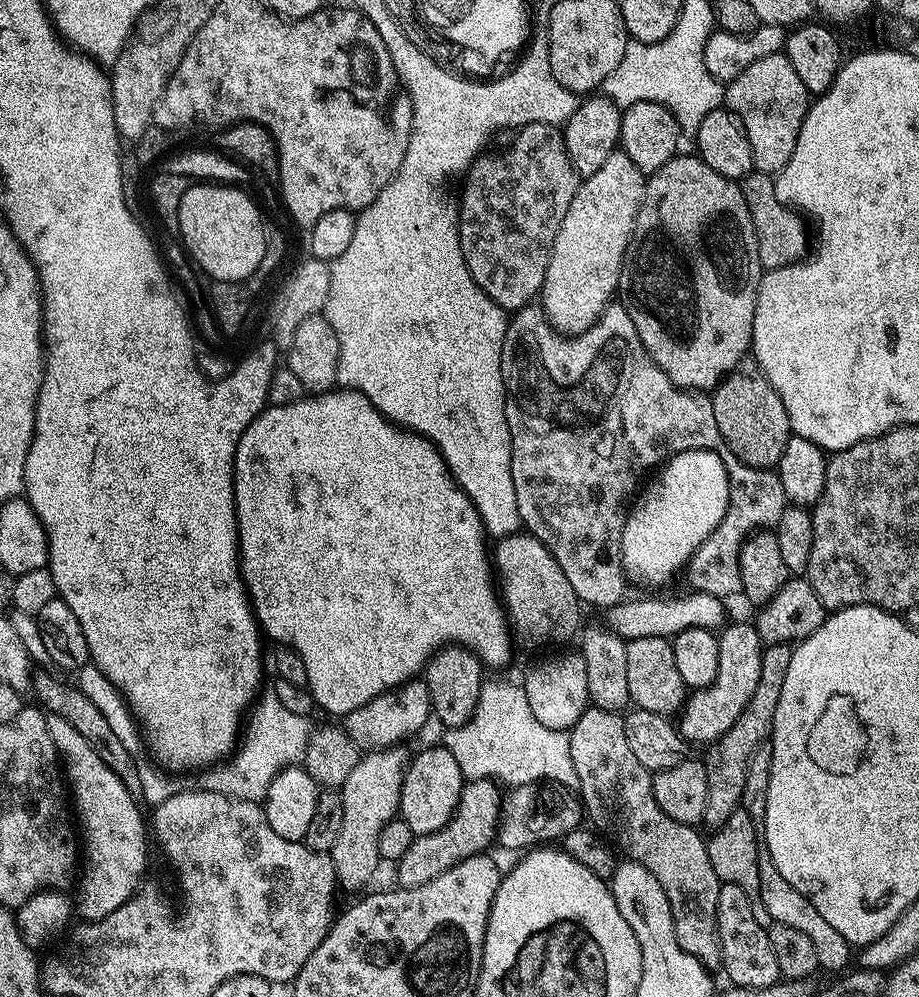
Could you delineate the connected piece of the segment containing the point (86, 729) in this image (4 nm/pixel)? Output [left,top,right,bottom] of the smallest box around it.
[34,670,142,798]

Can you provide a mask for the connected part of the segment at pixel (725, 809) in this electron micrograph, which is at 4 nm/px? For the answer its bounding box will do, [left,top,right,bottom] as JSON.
[703,644,792,829]

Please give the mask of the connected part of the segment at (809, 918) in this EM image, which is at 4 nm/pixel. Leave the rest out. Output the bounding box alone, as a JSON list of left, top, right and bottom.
[758,842,853,974]

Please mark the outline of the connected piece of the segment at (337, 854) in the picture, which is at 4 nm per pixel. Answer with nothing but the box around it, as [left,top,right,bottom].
[330,746,410,893]

